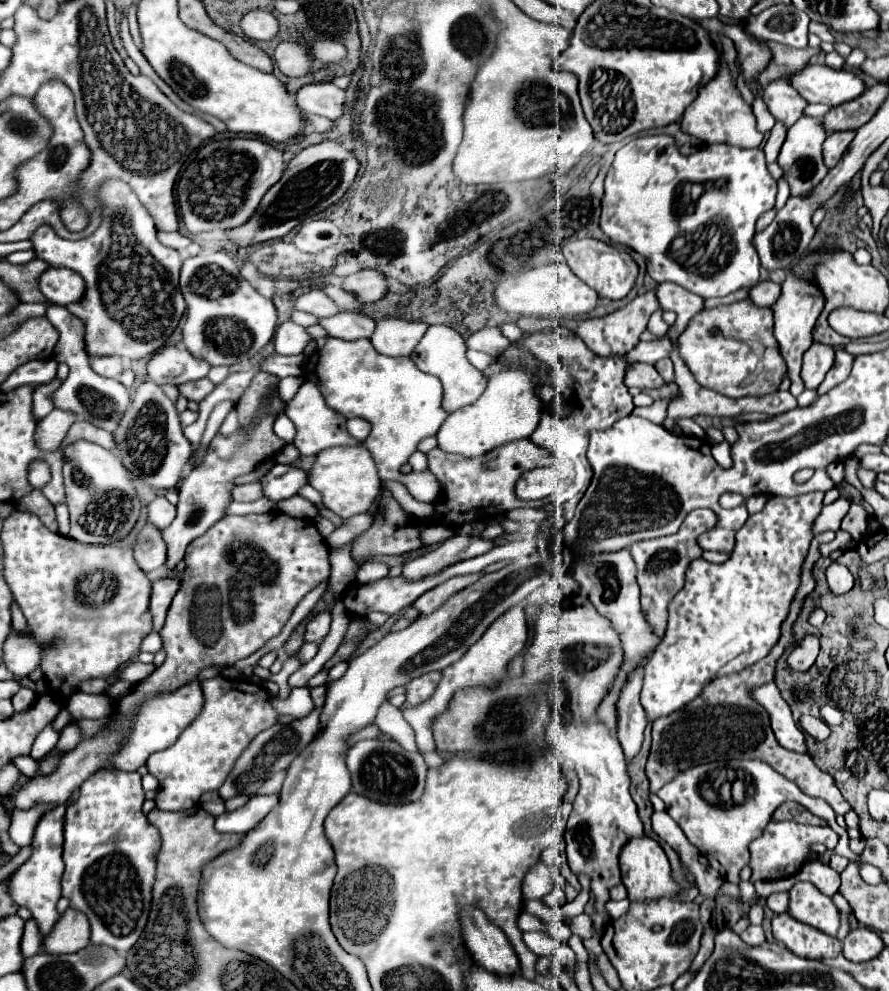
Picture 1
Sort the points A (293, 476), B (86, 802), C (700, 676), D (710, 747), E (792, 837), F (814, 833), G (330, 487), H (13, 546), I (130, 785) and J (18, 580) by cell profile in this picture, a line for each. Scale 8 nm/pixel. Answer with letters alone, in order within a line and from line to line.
A
B I
C
D
E F
G
H J

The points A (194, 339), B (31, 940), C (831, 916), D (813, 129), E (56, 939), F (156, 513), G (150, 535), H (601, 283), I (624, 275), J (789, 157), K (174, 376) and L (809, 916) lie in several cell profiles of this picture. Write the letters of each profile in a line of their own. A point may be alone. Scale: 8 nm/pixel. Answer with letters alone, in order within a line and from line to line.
A
B
C L
D J
E
F
G
H I
K

